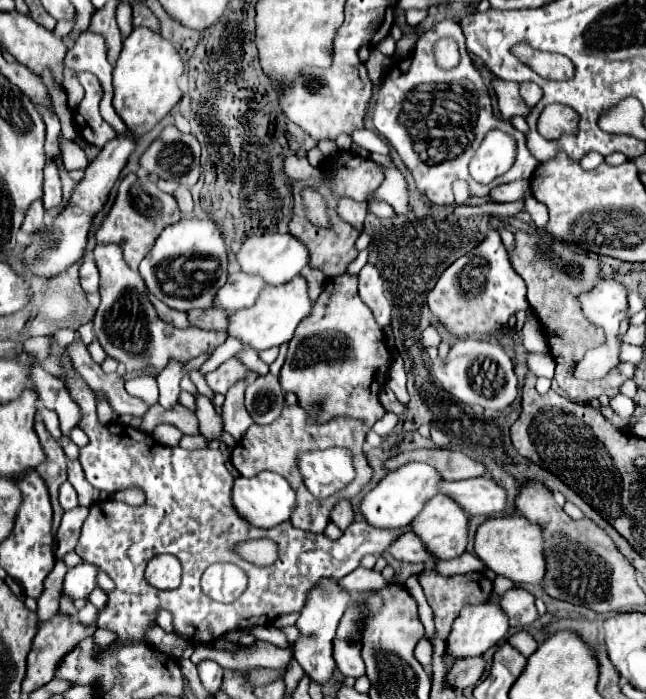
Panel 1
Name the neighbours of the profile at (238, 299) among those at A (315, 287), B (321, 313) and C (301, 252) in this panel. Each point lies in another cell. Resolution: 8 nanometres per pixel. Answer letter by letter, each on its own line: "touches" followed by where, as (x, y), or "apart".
A: apart
B: apart
C: touches (253, 274)

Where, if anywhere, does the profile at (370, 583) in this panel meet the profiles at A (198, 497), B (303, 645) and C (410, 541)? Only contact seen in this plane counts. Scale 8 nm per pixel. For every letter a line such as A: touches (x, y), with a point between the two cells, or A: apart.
A: touches (349, 573)
B: touches (345, 589)
C: apart

